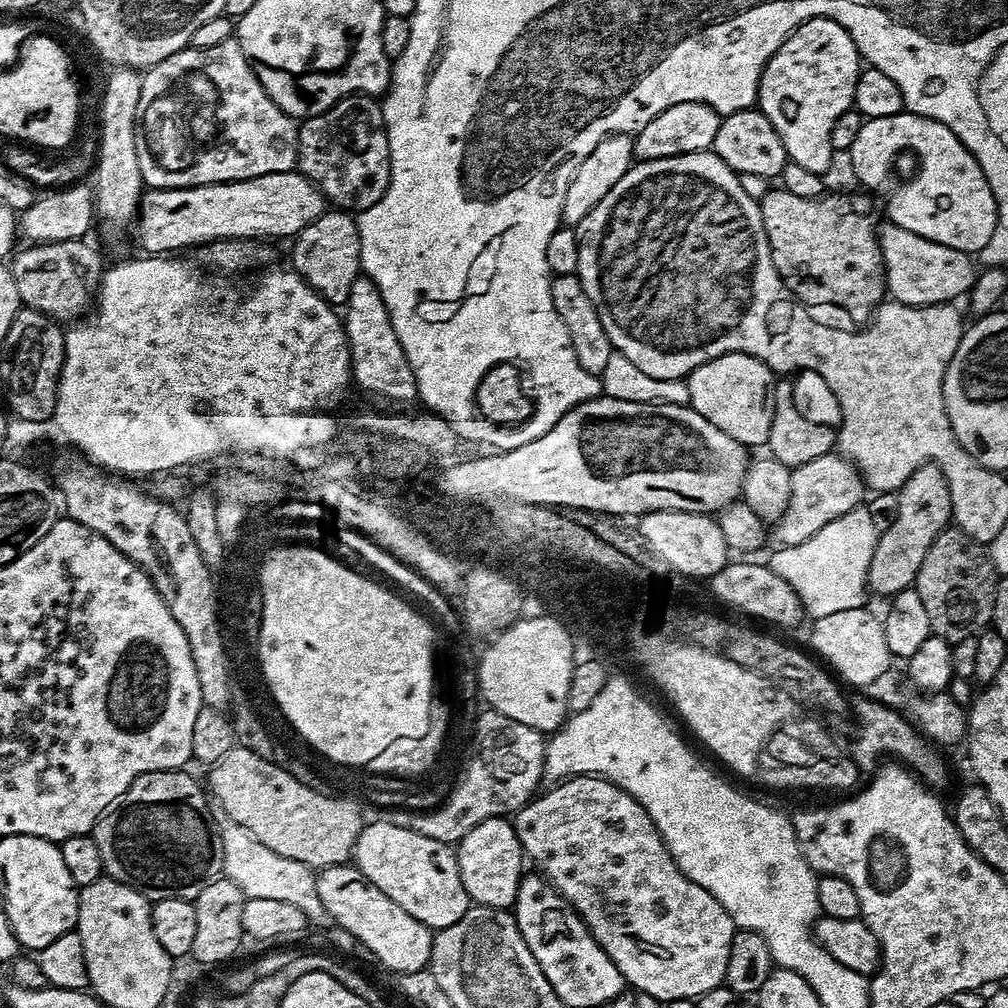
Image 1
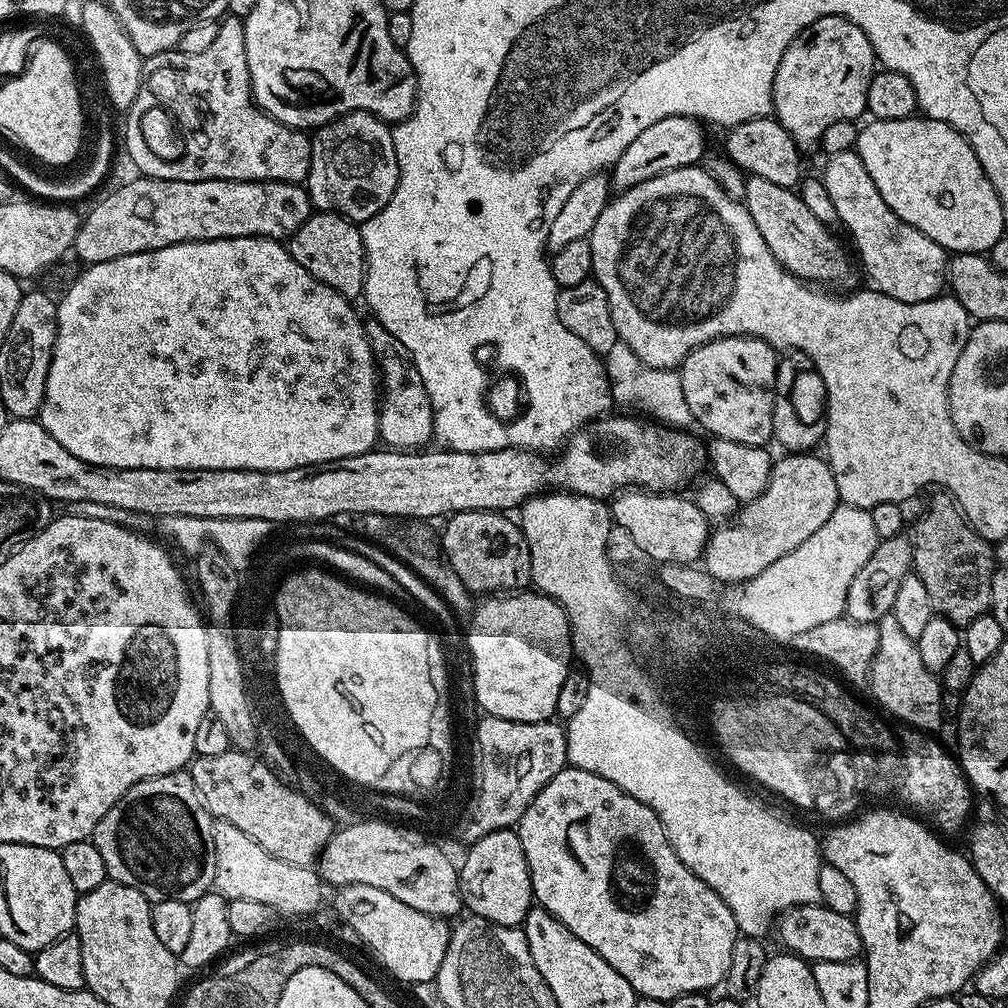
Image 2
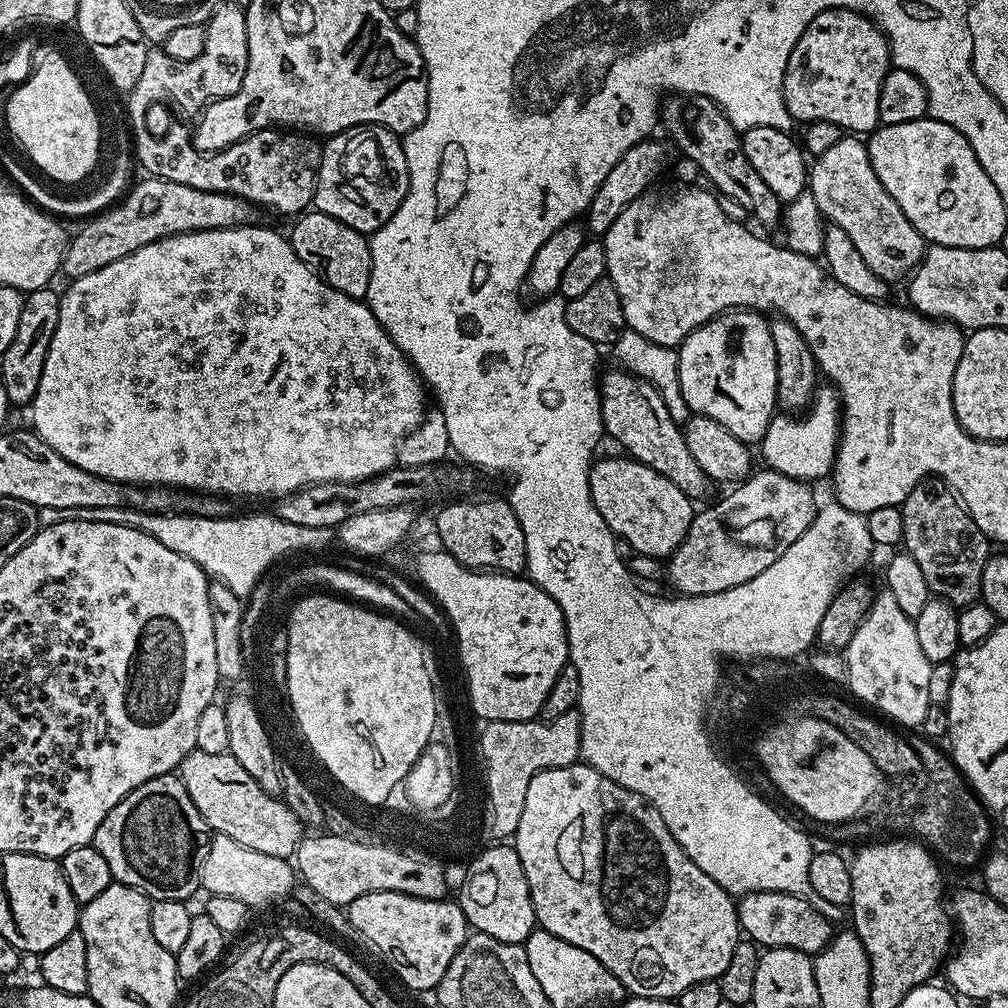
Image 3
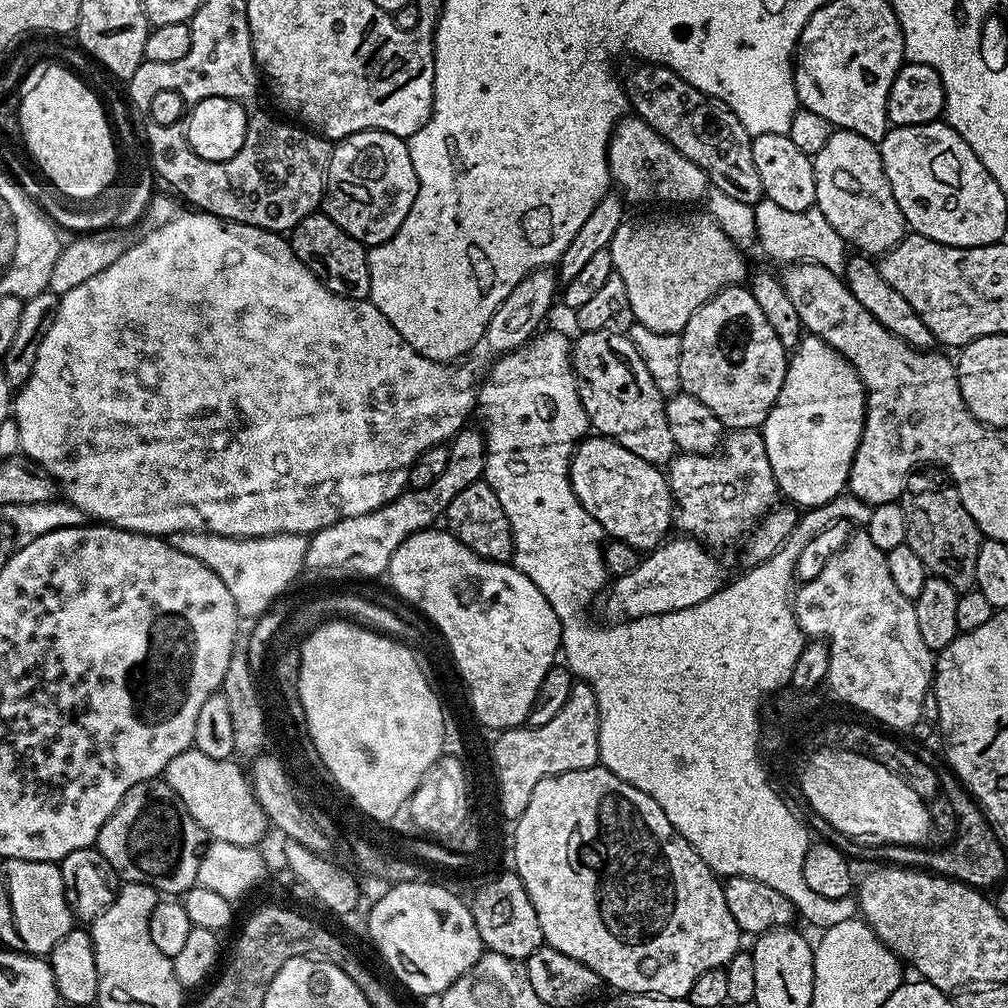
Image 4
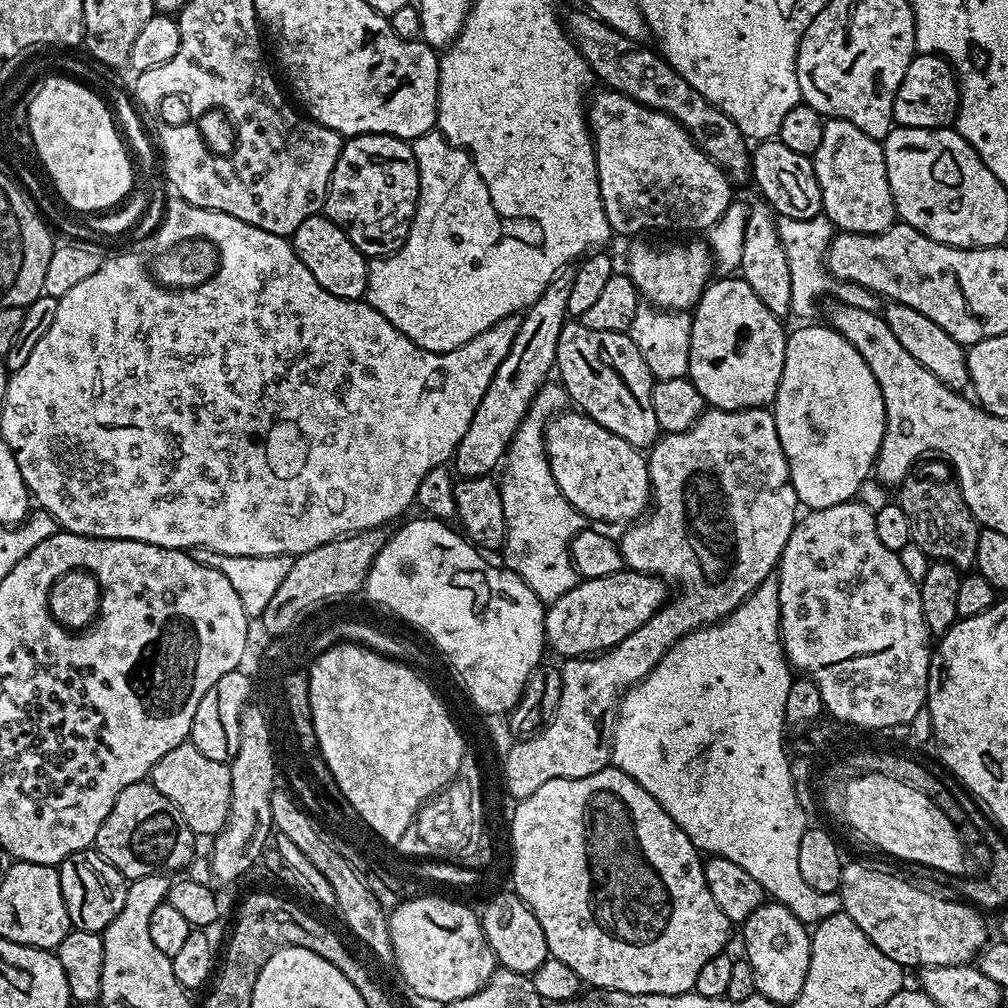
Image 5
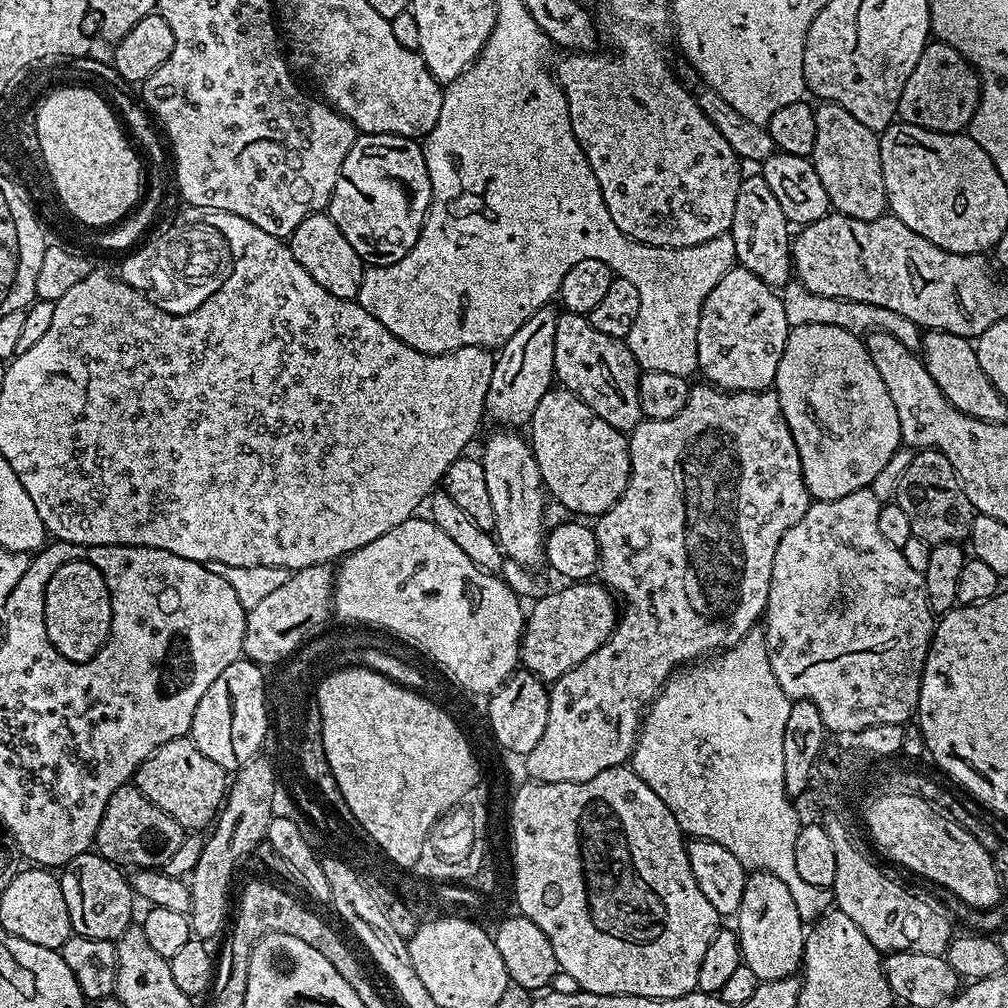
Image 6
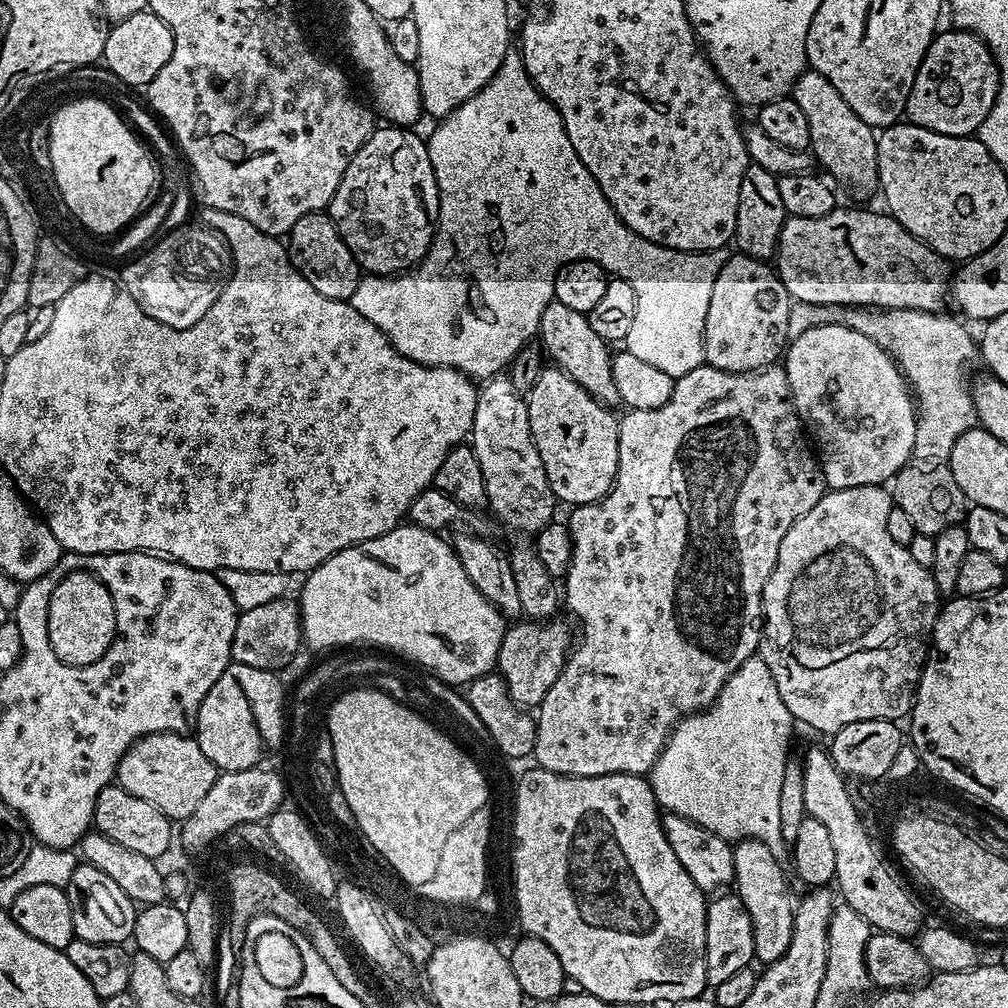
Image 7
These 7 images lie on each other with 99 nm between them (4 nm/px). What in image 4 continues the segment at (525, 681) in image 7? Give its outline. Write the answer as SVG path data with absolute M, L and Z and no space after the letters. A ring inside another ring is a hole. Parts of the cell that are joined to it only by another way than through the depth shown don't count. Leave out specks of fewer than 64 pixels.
M695 538L680 539L684 540L665 540L660 547L651 549L634 570L611 581L603 600L604 608L612 615L613 621L637 620L643 616L693 608L724 587L726 577L719 562L712 557L715 555Z

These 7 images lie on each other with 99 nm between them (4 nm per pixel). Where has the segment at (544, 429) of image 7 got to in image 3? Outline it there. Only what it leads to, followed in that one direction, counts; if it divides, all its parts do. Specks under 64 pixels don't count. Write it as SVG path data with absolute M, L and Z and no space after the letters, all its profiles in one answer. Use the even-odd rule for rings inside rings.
M619 455L597 459L588 470L590 498L594 498L598 514L606 518L606 526L610 526L610 530L623 543L625 540L633 553L657 558L671 557L692 525L693 500L678 490L670 478L627 455Z

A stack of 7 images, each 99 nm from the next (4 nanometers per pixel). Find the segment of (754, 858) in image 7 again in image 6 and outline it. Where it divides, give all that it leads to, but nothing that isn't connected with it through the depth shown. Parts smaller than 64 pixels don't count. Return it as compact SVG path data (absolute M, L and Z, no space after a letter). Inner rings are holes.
M753 871L746 882L746 890L742 894L734 923L734 931L740 938L740 959L746 966L750 966L750 970L754 970L759 980L785 980L788 976L797 975L804 959L806 924L798 914L798 906L794 906L794 898L790 895L786 882L774 878L774 874L769 872Z

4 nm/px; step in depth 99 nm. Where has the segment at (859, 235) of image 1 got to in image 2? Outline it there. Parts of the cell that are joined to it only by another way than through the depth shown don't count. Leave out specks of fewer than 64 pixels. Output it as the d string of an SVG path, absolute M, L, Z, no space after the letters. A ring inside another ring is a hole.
M748 176L745 181L742 203L750 218L754 218L758 234L762 234L766 246L770 246L770 254L785 272L816 286L851 282L852 264L847 250L829 225L818 222L818 218L806 210L806 202L802 202L799 194L790 188L774 186L774 182L766 182L766 178Z

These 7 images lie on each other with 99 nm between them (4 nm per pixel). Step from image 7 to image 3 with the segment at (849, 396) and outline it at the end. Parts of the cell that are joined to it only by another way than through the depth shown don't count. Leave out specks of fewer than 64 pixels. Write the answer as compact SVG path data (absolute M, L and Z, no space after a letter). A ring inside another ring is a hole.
M827 387L815 389L814 399L803 413L804 420L791 420L788 414L773 416L762 441L764 460L768 463L765 465L771 471L805 482L820 480L823 476L825 479L831 473L832 463L836 461L836 445L840 443L842 405L835 387Z

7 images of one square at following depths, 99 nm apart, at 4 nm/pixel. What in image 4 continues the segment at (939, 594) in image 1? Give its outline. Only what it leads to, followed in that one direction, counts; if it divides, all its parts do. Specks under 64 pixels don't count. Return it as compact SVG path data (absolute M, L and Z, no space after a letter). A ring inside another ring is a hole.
M924 488L921 492L905 495L906 543L924 564L928 574L950 582L958 590L975 589L974 570L980 549L980 527L964 508L960 491L948 488Z

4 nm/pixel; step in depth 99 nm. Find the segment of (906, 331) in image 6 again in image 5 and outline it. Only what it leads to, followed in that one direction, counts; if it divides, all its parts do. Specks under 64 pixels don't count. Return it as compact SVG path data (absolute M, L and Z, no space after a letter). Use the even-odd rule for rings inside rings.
M821 214L810 219L790 219L783 216L777 219L777 228L786 252L786 262L790 267L791 315L793 317L798 316L804 319L801 320L804 322L811 321L818 310L818 302L829 292L832 284L834 285L832 292L837 296L835 299L839 303L873 310L881 307L881 297L875 292L845 280L836 280L834 283L833 277L828 275L826 265L828 248L836 233L836 227L828 216Z

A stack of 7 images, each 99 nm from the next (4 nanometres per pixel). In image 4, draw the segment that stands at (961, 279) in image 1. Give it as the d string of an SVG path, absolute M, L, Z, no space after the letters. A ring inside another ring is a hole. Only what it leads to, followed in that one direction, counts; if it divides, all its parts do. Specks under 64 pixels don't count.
M833 131L830 142L814 157L816 170L816 202L848 246L857 253L876 258L888 252L906 235L904 215L890 190L884 173L880 149L862 134Z

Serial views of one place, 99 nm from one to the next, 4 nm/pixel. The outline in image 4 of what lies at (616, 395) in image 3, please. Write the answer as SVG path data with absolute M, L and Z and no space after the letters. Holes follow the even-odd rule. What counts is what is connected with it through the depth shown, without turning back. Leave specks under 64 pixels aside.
M606 330L580 332L577 337L571 345L572 369L589 425L646 462L671 464L678 449L674 434L670 434L670 422L666 422L666 397L654 386L654 378L650 378L650 370L646 370L646 362L642 362L634 342L623 332Z

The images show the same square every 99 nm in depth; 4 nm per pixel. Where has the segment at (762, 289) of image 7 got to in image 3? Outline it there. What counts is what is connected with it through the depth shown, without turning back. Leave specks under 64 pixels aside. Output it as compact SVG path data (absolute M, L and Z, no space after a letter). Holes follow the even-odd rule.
M733 310L699 324L679 345L680 381L682 398L686 398L689 413L714 418L718 426L730 430L734 438L749 446L759 445L773 416L778 412L776 387L778 386L778 362L774 338L770 338L768 320L755 310Z

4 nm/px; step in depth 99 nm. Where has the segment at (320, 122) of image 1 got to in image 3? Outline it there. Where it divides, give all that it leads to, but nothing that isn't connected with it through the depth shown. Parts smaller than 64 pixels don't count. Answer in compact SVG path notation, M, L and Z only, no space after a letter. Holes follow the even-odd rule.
M360 124L356 128L347 128L336 132L323 141L320 153L320 169L316 175L315 211L330 214L338 222L346 222L354 230L371 234L379 230L402 206L408 193L408 163L401 137L389 128L380 128L377 124Z

